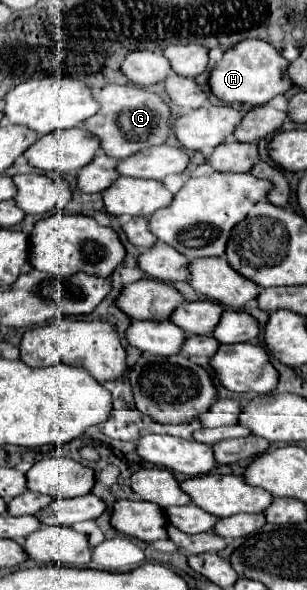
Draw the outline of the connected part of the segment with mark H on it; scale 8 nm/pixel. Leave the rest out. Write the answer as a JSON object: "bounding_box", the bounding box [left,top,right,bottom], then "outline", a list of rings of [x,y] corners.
{"bounding_box":[209,40,291,106],"outline":[[[243,40],[227,50],[221,62],[217,62],[217,66],[211,70],[209,90],[225,104],[261,106],[267,104],[273,96],[285,94],[291,88],[287,66],[289,62],[271,44],[263,40]]]}

